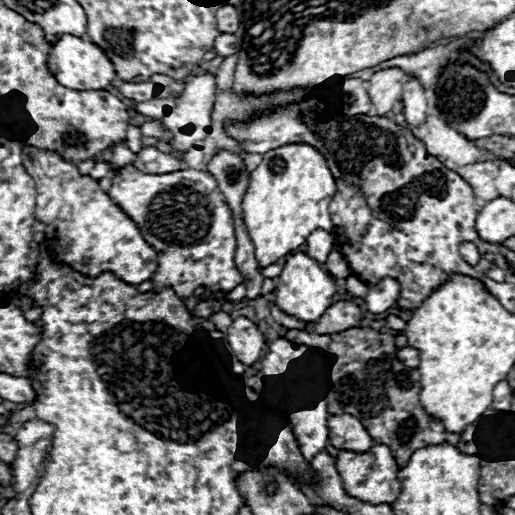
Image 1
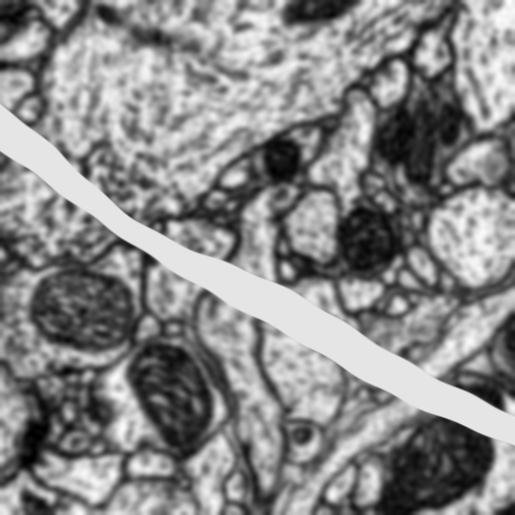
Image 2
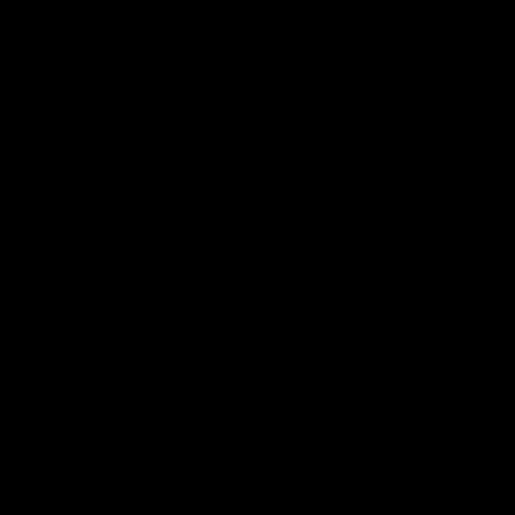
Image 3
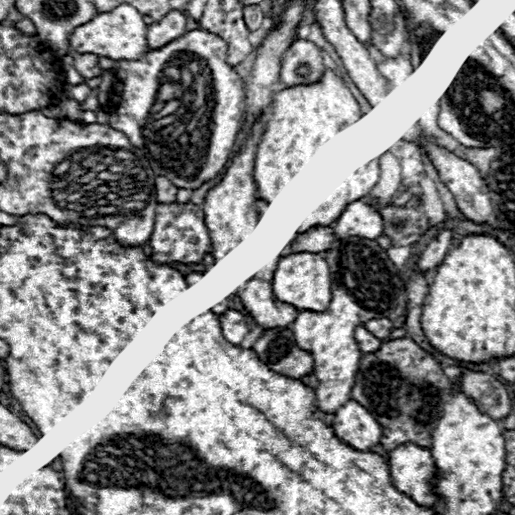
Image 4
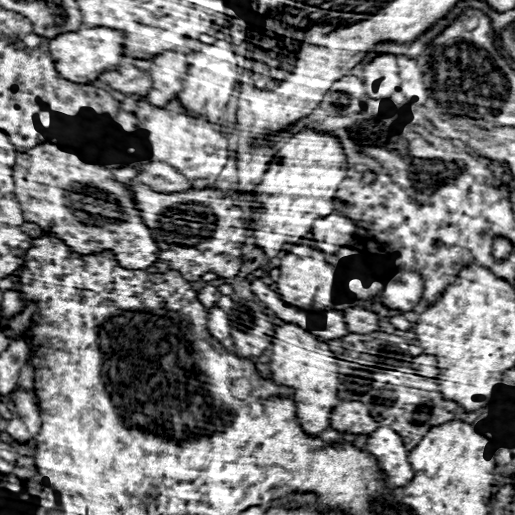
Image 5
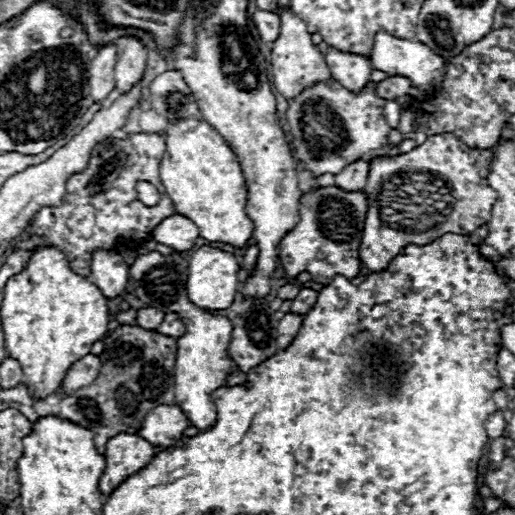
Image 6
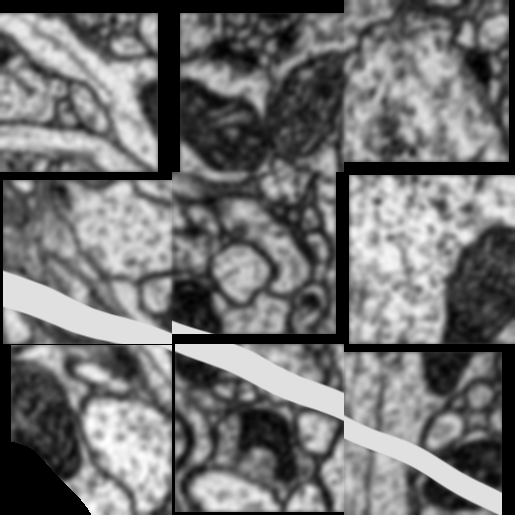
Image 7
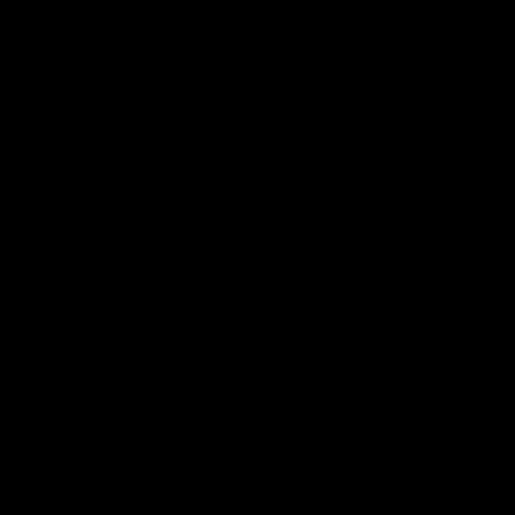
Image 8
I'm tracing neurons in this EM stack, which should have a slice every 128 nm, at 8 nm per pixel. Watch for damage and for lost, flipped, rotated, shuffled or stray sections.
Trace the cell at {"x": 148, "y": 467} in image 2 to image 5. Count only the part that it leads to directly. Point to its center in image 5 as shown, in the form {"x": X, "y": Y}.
{"x": 167, "y": 69}

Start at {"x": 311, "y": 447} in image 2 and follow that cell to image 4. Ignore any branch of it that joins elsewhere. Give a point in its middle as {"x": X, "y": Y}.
{"x": 302, "y": 63}

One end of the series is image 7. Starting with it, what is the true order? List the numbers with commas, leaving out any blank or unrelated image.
7, 4, 2, 6, 5, 1

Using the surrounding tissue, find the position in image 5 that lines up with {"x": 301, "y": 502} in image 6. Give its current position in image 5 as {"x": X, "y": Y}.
{"x": 210, "y": 505}

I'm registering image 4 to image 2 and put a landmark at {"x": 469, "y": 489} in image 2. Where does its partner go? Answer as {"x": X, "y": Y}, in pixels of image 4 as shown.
{"x": 513, "y": 83}

